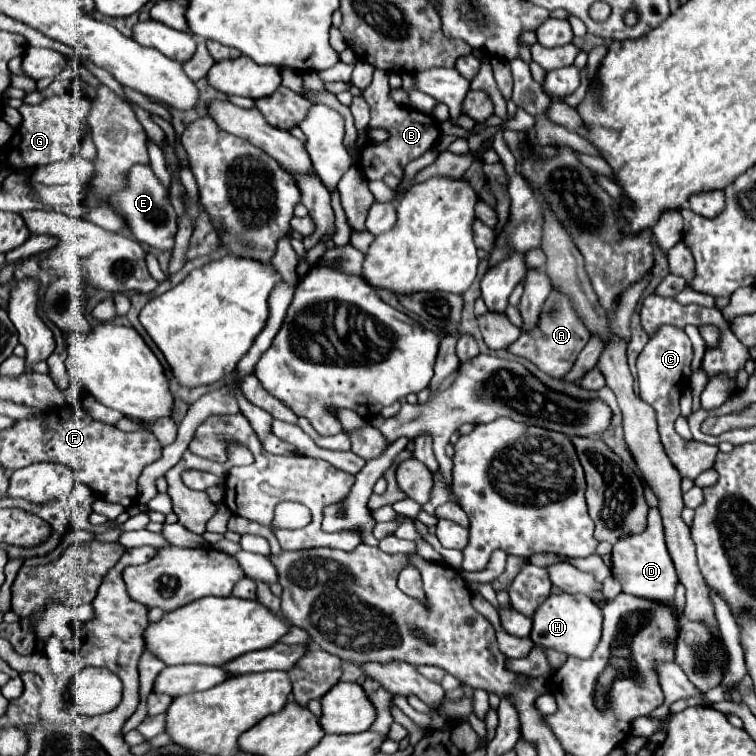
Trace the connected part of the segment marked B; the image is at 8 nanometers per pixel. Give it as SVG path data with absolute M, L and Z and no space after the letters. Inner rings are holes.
M375 70L373 74L373 82L369 84L369 88L363 90L363 96L367 100L367 104L371 106L371 128L383 128L389 132L389 140L385 142L367 142L361 150L359 150L359 166L365 174L367 180L383 180L383 176L393 174L397 178L403 176L403 168L407 166L407 162L423 156L427 150L431 150L435 146L435 140L439 138L439 124L435 124L433 116L427 116L419 110L411 110L411 108L403 108L399 104L395 104L389 96L389 82L387 82L387 72L383 70Z

